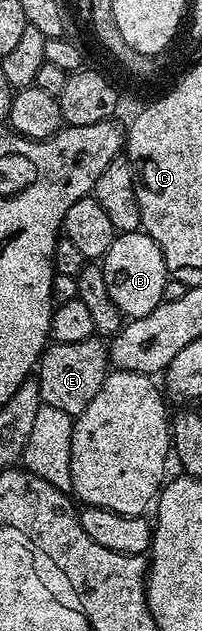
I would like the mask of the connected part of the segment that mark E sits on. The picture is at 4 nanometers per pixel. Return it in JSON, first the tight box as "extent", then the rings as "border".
{"extent":[36,337,108,417],"border":[[[91,337],[84,341],[71,343],[51,342],[43,350],[42,358],[38,361],[36,378],[38,381],[38,394],[41,402],[55,409],[60,409],[71,417],[77,417],[84,409],[88,409],[88,401],[100,393],[108,374],[108,347],[101,338]]]}

